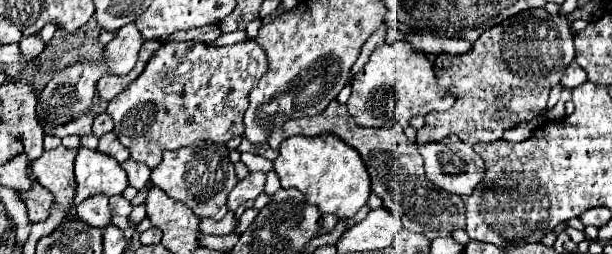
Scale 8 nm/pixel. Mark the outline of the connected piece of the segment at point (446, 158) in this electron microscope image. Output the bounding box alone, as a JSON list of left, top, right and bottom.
[419,135,485,195]

